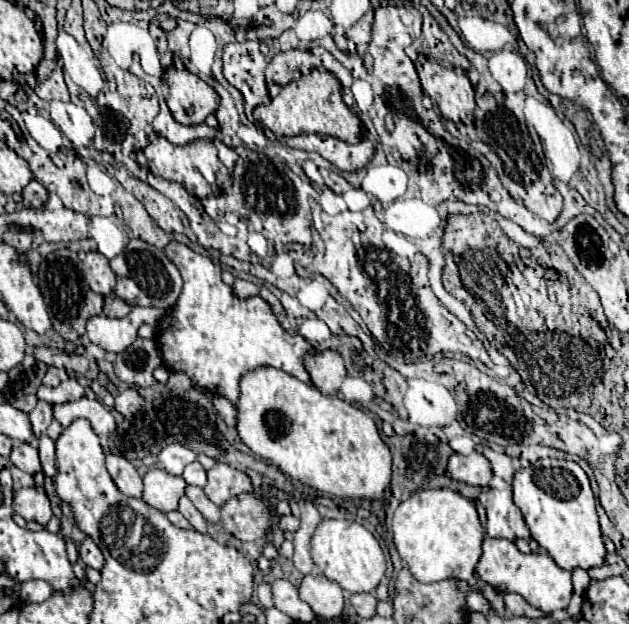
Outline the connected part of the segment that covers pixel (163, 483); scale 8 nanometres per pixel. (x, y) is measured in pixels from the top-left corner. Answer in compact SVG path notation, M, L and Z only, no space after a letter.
M151 468L143 478L143 500L159 512L177 510L179 498L185 494L185 480L171 476L161 468Z

